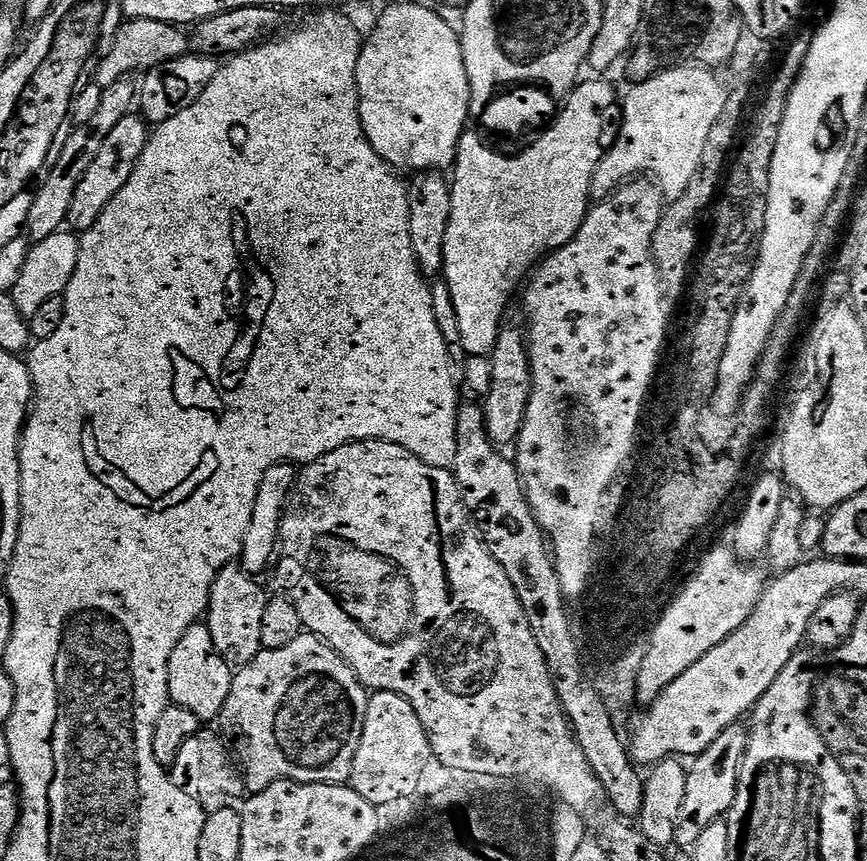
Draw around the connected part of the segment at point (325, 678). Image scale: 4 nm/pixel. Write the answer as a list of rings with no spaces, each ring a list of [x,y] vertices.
[[[301,634],[290,642],[290,646],[282,646],[282,650],[262,650],[248,665],[239,669],[232,677],[230,698],[226,698],[226,706],[222,706],[218,717],[219,731],[223,739],[230,745],[235,759],[243,771],[244,787],[249,793],[261,792],[279,780],[293,780],[303,784],[342,784],[347,785],[352,779],[354,770],[354,754],[358,754],[358,742],[362,742],[362,726],[366,722],[369,689],[361,684],[354,670],[329,646],[325,640],[311,634]]]

